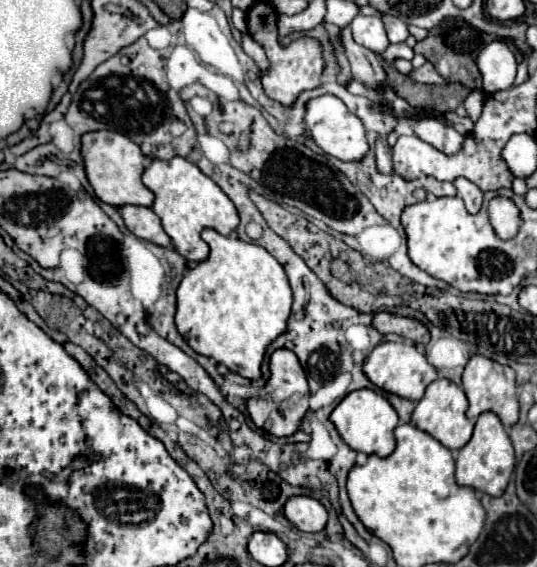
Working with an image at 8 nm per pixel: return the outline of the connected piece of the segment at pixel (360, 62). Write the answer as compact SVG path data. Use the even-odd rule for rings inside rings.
M345 25L339 29L339 41L345 49L345 55L351 63L353 77L367 85L369 89L375 89L379 83L385 83L385 71L381 67L381 61L377 53L369 51L367 47L361 47L359 43L353 41L351 37L351 27Z

